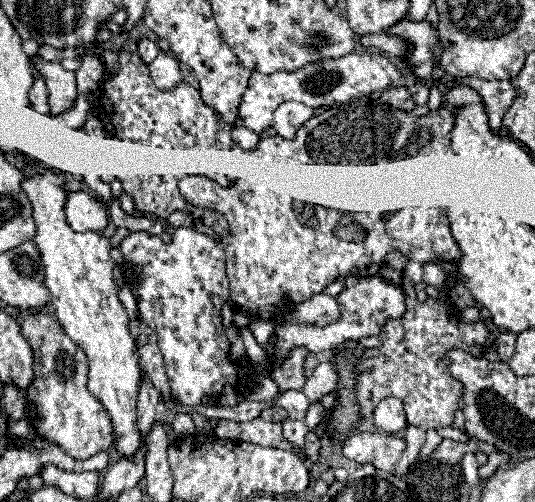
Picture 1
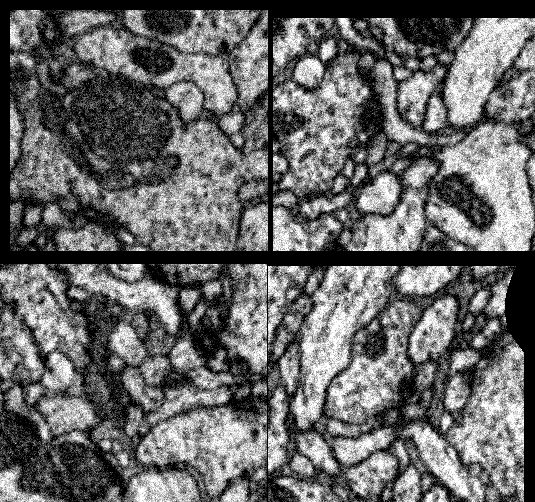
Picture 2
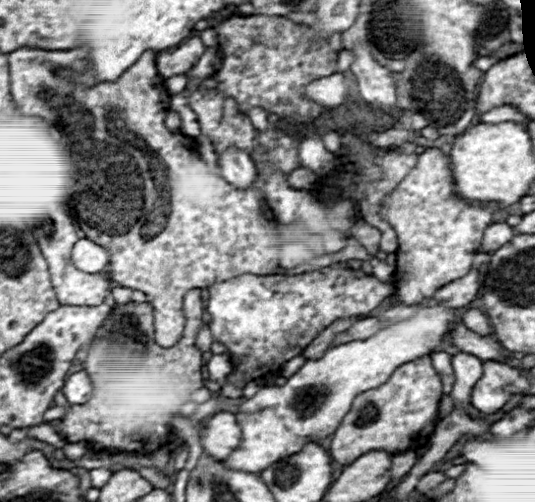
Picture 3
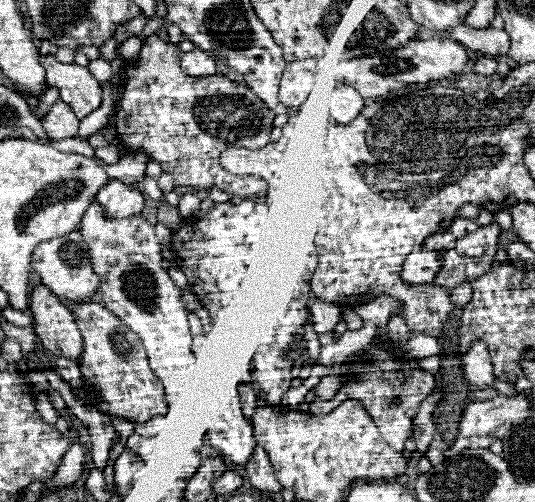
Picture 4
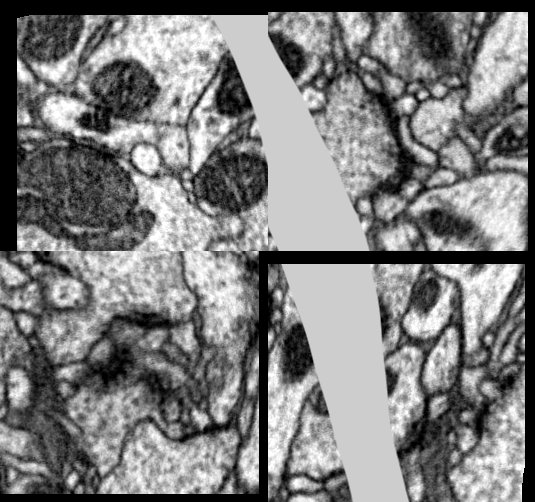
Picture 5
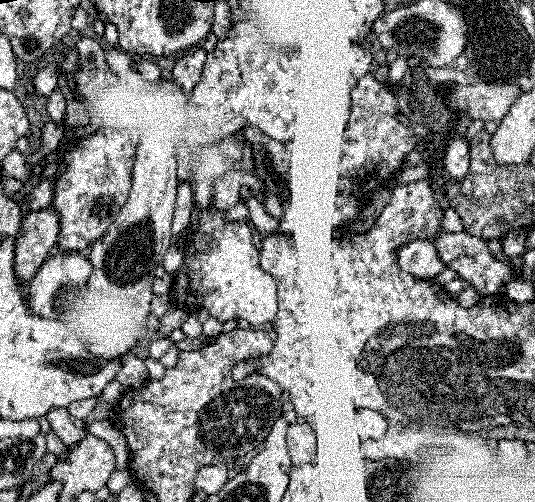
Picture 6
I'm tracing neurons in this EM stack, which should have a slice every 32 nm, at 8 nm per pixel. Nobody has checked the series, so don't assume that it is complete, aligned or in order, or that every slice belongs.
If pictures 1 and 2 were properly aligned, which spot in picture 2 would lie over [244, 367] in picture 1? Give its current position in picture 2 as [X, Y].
[205, 332]

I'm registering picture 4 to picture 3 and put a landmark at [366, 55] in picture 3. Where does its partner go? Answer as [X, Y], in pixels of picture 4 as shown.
[510, 414]

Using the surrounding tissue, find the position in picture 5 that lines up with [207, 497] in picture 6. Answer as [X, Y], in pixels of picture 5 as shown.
[313, 80]

